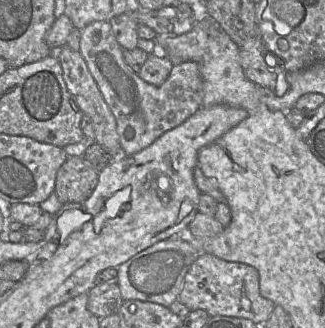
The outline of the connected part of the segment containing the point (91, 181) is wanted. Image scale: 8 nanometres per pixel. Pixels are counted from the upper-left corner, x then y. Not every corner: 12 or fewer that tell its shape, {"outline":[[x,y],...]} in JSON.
{"outline":[[69,157],[56,174],[62,204],[83,202],[99,172]]}

